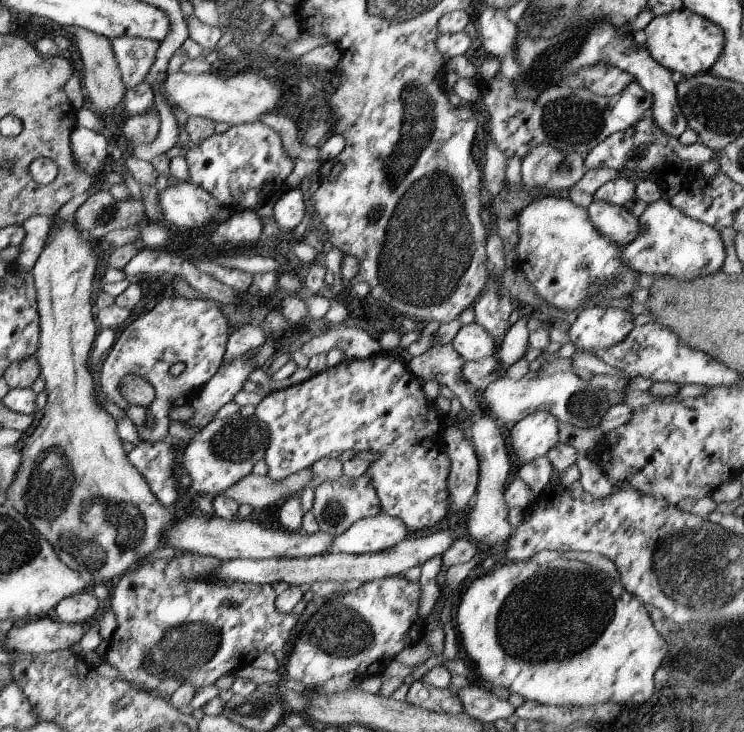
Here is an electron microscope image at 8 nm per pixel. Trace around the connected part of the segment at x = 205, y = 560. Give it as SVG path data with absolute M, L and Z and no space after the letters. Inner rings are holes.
M183 554L179 558L169 558L169 560L147 560L147 562L141 562L137 566L133 566L133 570L125 572L121 578L115 580L115 588L113 588L113 594L111 594L111 600L109 600L109 608L115 612L115 618L117 618L117 628L115 632L111 634L111 640L109 640L109 648L105 652L107 656L107 664L111 664L117 672L119 672L119 678L125 680L125 682L131 682L133 686L137 686L139 690L145 690L149 694L157 694L161 696L163 700L167 700L179 686L189 686L193 690L199 690L203 686L209 686L213 684L219 676L223 674L229 674L231 670L241 670L245 666L251 666L251 662L267 652L267 654L273 654L273 652L283 652L287 654L283 648L287 648L287 638L289 638L289 630L295 626L297 618L299 616L289 616L289 614L281 614L277 608L275 608L275 594L273 594L273 586L271 584L251 584L251 582L221 582L221 580L205 580L207 576L211 576L217 568L221 566L221 560L219 558L213 558L213 556L203 556L203 554Z

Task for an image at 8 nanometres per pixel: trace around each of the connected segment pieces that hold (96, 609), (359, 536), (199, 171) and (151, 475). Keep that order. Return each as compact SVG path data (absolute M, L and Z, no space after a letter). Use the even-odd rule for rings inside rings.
M85 592L63 598L55 606L55 614L63 624L91 624L99 612L101 612L101 604L97 602L97 598Z
M383 510L373 518L353 522L327 546L327 554L375 554L403 542L411 532L407 526Z
M263 122L231 126L223 134L211 134L199 146L187 148L189 182L207 190L223 208L253 210L267 204L285 188L285 180L293 170L293 158L283 150L279 134Z
M143 442L127 454L131 466L145 478L151 494L165 508L171 508L177 500L177 478L173 476L175 452L169 444L171 442Z

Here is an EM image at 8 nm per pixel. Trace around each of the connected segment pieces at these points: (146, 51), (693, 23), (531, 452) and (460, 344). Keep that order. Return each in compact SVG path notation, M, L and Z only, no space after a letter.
M115 38L111 40L115 62L119 66L119 74L123 80L123 90L129 92L139 86L153 64L155 50L159 42L139 40L139 38Z
M685 8L653 18L643 32L647 38L645 50L649 52L649 56L657 64L671 70L675 76L683 78L693 78L697 74L709 72L725 48L725 32L721 30L721 26L715 26L711 20Z
M535 412L511 426L507 430L507 440L509 436L515 458L519 462L533 462L557 444L557 418L549 412Z
M471 322L459 328L459 332L451 338L451 346L465 362L475 362L481 358L495 356L499 344L491 340L491 336L485 330L481 330L479 324Z

